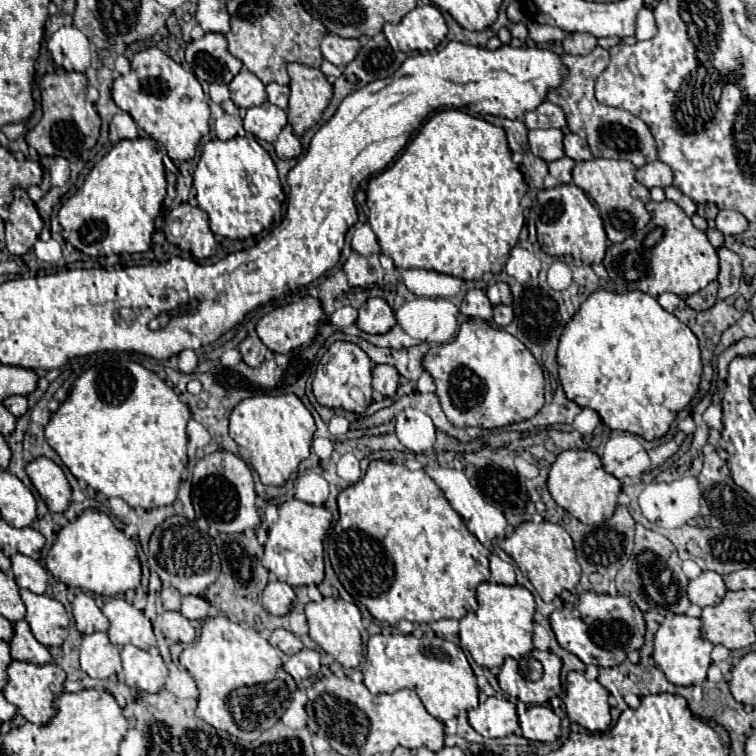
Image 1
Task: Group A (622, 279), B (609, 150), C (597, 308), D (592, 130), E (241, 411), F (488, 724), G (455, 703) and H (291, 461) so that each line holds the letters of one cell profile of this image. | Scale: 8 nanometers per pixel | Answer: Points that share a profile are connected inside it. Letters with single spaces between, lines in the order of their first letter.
A
B D
C
E H
F
G

